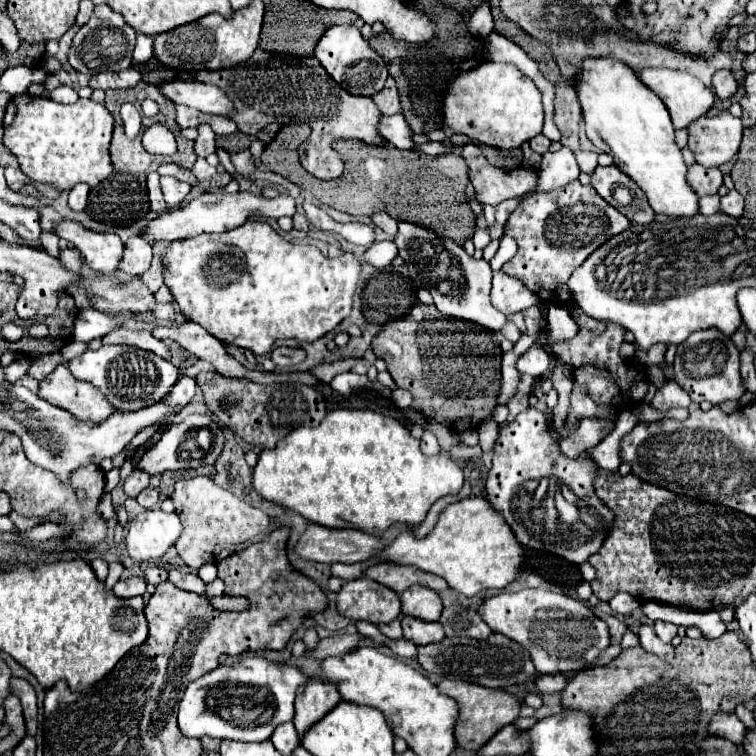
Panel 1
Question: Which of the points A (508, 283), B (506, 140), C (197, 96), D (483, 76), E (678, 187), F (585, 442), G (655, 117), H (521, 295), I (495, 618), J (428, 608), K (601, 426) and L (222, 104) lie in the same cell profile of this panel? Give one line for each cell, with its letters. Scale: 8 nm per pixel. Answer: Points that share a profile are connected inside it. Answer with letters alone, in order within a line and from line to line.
A H
B D
C L
E G
F K
I
J

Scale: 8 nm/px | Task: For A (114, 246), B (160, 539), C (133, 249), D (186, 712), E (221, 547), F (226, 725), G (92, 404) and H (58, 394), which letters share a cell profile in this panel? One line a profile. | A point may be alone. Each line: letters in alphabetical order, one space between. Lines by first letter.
A
B
C
D F
E
G H

